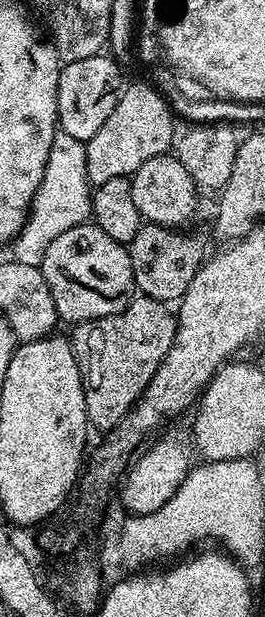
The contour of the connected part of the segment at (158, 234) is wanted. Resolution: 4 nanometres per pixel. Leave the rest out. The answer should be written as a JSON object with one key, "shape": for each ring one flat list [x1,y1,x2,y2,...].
{"shape":[[144,224,128,243,132,260,132,276,139,295,167,304,177,303,188,292,188,284,202,267,202,242,190,232,179,232,169,226]]}

